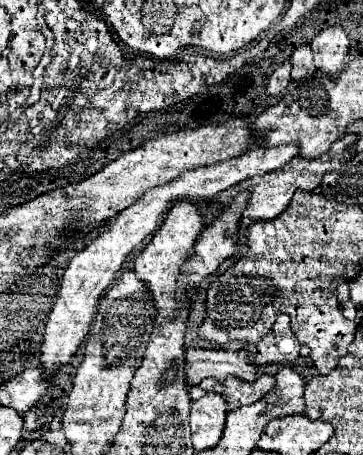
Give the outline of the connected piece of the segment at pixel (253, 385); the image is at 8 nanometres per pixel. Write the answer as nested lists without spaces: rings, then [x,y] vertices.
[[[262,374],[260,378],[256,378],[256,382],[244,382],[240,378],[226,378],[224,382],[204,380],[204,382],[200,382],[200,388],[204,388],[206,392],[222,394],[224,400],[228,402],[228,410],[234,410],[240,406],[254,404],[266,392],[270,392],[274,388],[274,384],[276,384],[274,376]]]

